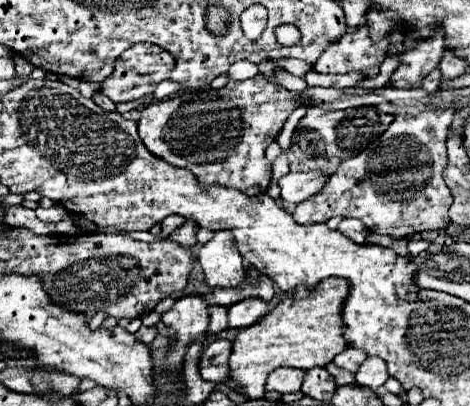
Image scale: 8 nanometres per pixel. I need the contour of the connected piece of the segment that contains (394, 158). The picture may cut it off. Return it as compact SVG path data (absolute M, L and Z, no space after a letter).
M440 109L396 117L368 149L342 161L320 193L296 205L294 219L300 225L312 225L326 223L336 215L352 217L360 219L368 231L390 235L392 239L430 229L446 229L450 225L448 209L452 195L442 179L442 171L448 161L446 139L454 113L454 109Z

